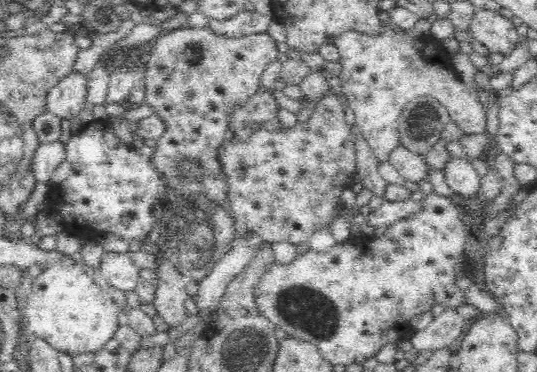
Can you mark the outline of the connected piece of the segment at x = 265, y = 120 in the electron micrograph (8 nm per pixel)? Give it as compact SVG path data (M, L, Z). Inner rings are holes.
M269 91L258 92L250 97L249 105L244 109L238 109L230 119L230 129L234 135L245 138L250 132L257 129L276 129L278 120L274 117L274 109L277 104Z

